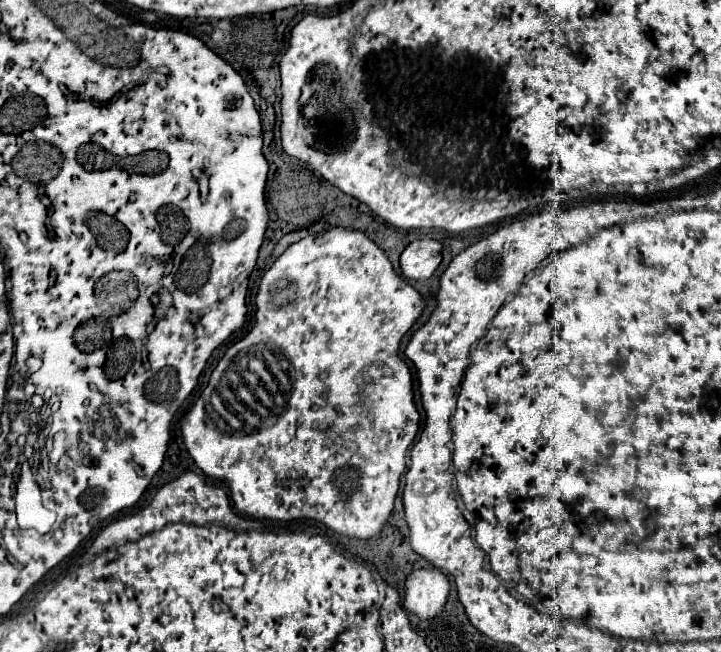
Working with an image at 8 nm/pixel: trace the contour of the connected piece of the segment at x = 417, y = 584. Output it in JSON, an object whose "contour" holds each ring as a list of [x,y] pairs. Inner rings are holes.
{"contour":[[[413,569],[405,579],[403,607],[421,619],[435,617],[449,595],[449,579],[439,569]]]}

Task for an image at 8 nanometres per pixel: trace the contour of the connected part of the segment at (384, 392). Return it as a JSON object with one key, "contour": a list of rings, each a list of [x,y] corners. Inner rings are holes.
{"contour":[[[337,227],[321,235],[309,235],[289,245],[283,251],[283,255],[271,265],[271,269],[263,275],[255,303],[257,303],[257,319],[253,329],[241,341],[229,347],[229,351],[213,369],[205,391],[181,421],[183,443],[189,455],[205,475],[227,483],[233,505],[243,515],[253,515],[255,519],[277,519],[277,521],[291,521],[305,517],[305,519],[317,519],[341,535],[359,539],[377,535],[393,511],[393,501],[399,491],[401,473],[407,465],[407,451],[419,429],[419,413],[413,403],[413,391],[411,391],[411,373],[407,363],[399,357],[397,351],[401,337],[411,329],[411,325],[423,311],[421,295],[393,271],[385,253],[369,237],[365,237],[361,231]],[[343,469],[355,471],[355,479],[349,489],[339,487],[339,471]]]}

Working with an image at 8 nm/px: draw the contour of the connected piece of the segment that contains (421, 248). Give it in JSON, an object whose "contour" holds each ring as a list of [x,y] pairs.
{"contour":[[[417,239],[405,247],[399,263],[407,279],[429,279],[441,263],[441,243],[433,239]]]}

